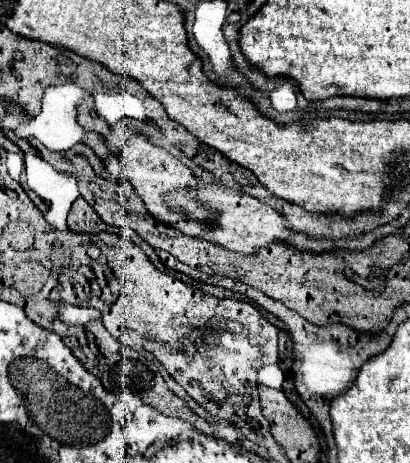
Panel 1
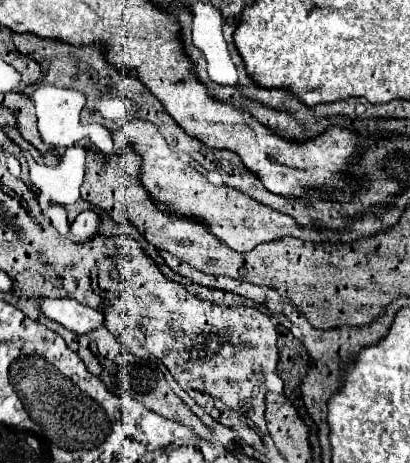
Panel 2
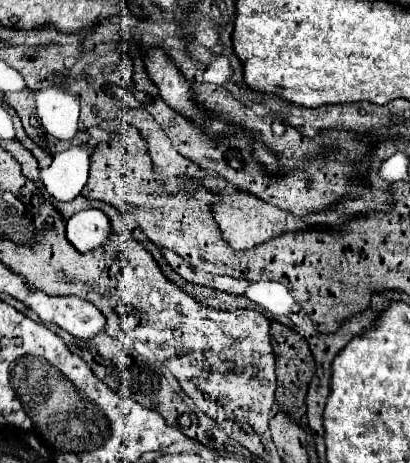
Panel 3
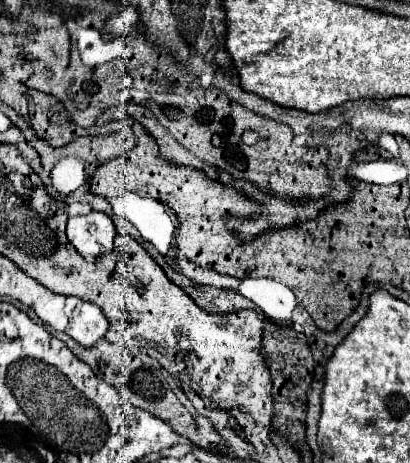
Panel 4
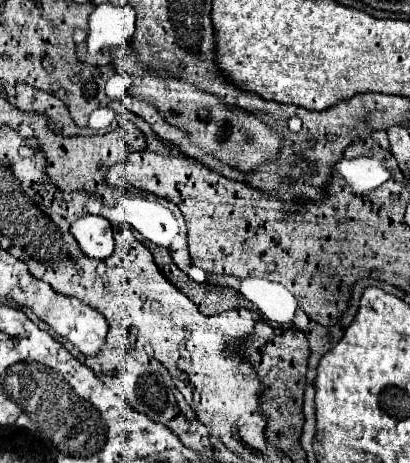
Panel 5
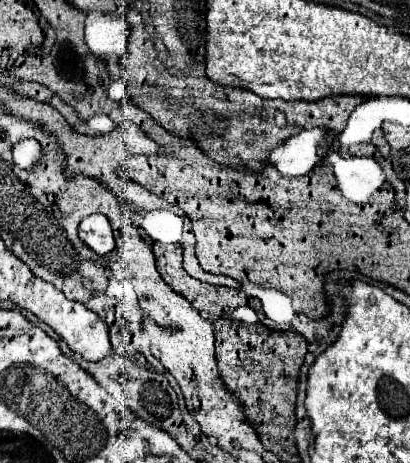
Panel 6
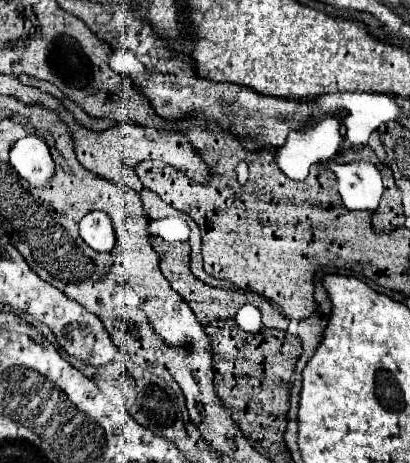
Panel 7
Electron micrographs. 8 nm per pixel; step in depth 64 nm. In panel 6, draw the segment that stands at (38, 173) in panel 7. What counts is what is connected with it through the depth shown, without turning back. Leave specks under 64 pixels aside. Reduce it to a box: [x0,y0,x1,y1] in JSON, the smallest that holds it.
[12,138,44,170]

